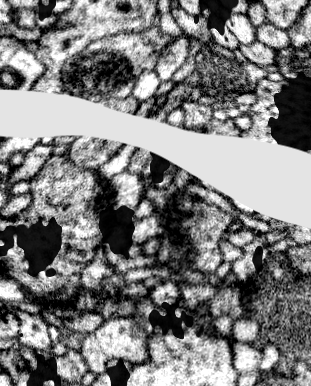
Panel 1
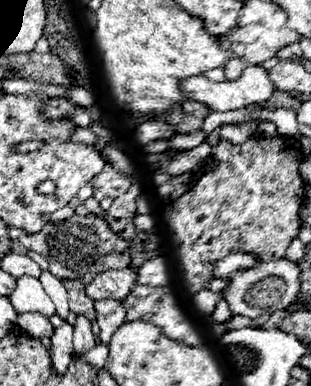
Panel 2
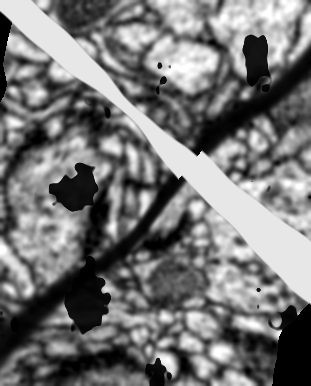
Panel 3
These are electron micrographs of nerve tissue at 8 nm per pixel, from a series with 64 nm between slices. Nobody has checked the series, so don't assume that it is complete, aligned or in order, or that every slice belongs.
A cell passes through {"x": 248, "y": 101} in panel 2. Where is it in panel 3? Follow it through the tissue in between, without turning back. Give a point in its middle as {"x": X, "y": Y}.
{"x": 193, "y": 66}

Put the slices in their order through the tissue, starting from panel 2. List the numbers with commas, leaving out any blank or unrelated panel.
2, 1, 3

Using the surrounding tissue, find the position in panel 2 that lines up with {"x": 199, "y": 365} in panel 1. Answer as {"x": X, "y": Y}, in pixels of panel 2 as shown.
{"x": 119, "y": 45}

